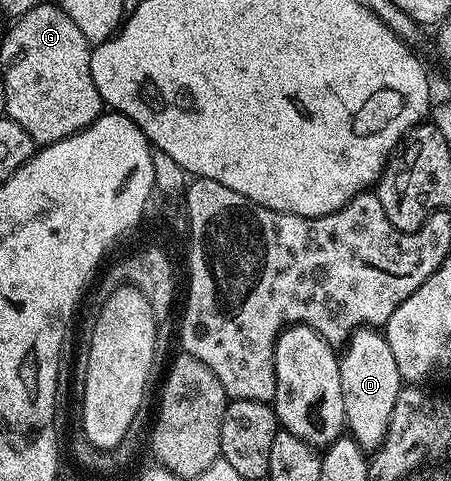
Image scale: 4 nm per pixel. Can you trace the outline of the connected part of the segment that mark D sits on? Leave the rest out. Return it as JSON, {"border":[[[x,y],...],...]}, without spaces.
{"border":[[[364,326],[356,328],[354,334],[348,338],[338,359],[346,431],[352,440],[363,447],[364,452],[374,454],[383,445],[393,416],[393,402],[397,402],[401,387],[393,350],[389,350],[386,335],[378,327]]]}

